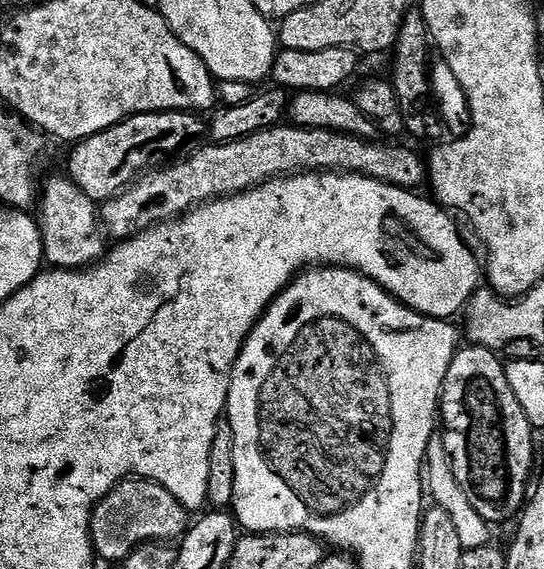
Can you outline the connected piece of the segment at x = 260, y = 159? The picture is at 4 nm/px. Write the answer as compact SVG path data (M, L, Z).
M281 123L230 143L201 145L184 160L165 165L133 181L117 197L103 202L98 216L103 232L113 242L119 243L137 237L163 221L175 221L199 205L207 205L221 197L232 197L235 193L245 193L265 181L294 173L357 173L399 189L419 190L419 185L426 181L425 158L420 158L404 145L396 144L400 143L364 140L334 130L304 129L291 123Z

